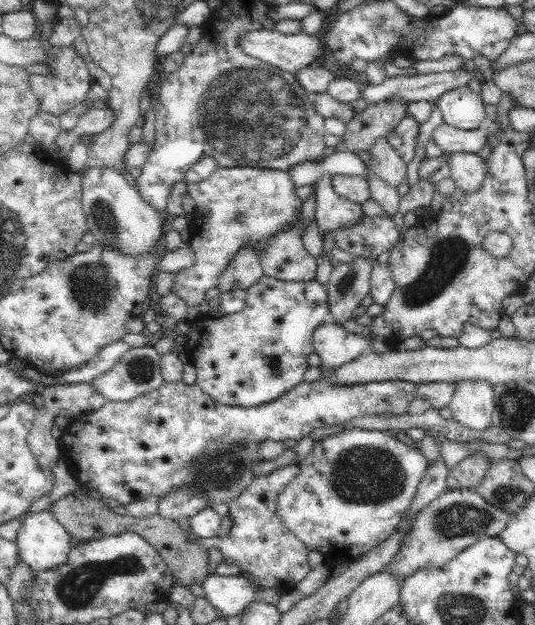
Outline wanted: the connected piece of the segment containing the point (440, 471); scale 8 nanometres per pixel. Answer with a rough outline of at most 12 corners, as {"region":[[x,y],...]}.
{"region":[[442,458],[427,472],[395,532],[409,531],[418,514],[446,487]]}

